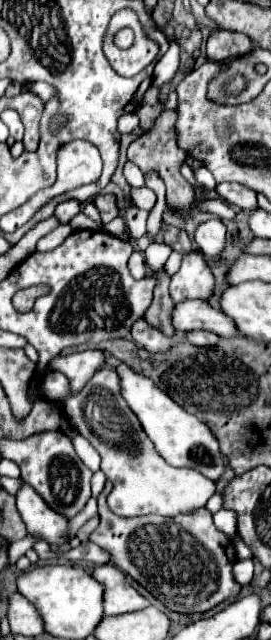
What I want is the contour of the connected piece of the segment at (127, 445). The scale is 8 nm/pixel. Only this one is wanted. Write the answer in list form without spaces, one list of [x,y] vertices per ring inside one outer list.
[[[103,366],[77,396],[69,394],[67,384],[69,382],[61,372],[49,372],[41,382],[41,398],[49,402],[61,402],[79,434],[87,438],[91,446],[101,454],[101,470],[113,484],[113,490],[107,496],[107,504],[115,514],[161,514],[173,518],[177,514],[193,514],[195,510],[205,508],[207,500],[215,494],[215,482],[197,470],[173,468],[159,456],[153,442],[141,428],[139,418],[121,396],[121,378],[113,368]]]

